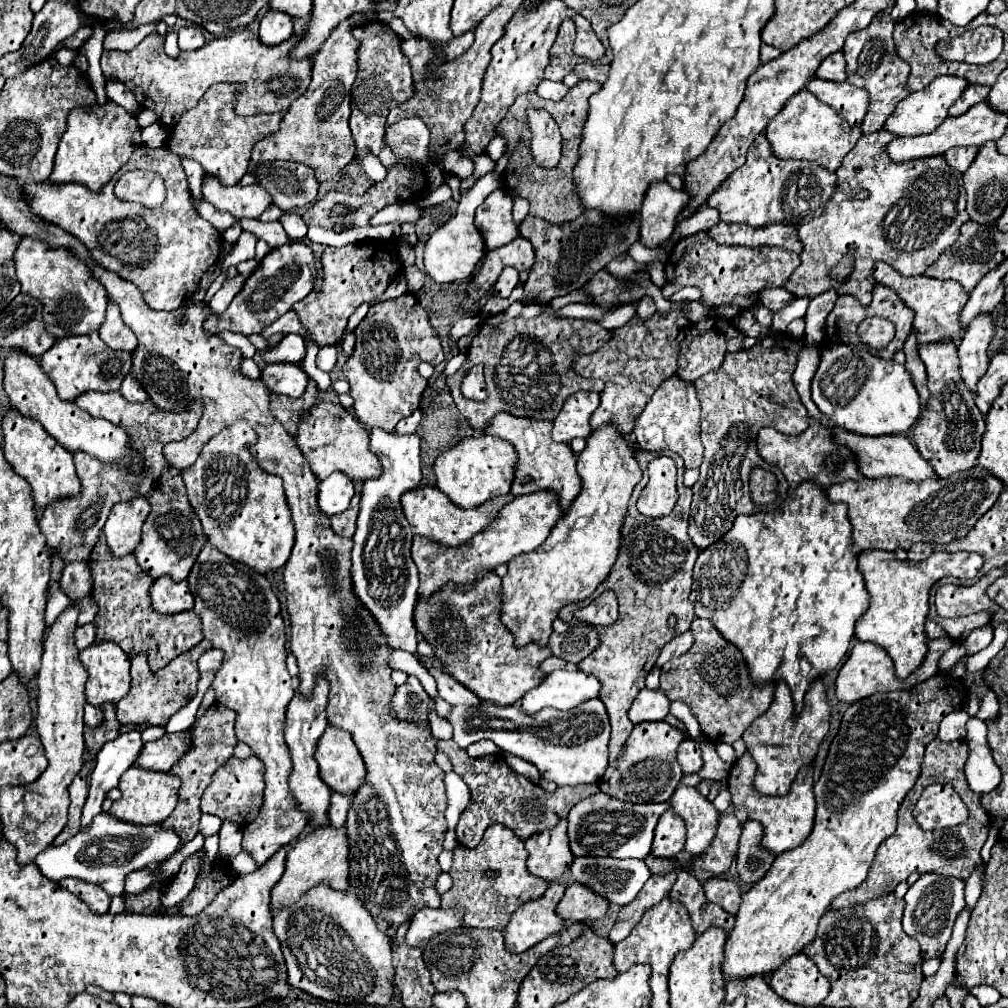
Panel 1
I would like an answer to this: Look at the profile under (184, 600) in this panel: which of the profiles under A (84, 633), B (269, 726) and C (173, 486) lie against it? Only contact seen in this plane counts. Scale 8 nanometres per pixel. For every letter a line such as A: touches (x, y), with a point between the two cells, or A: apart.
A: apart
B: touches (191, 593)
C: touches (170, 577)

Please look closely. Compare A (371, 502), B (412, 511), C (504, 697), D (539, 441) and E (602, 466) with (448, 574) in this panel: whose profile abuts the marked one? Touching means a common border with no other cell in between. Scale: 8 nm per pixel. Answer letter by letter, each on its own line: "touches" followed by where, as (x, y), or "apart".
A: touches (415, 566)
B: touches (470, 538)
C: touches (456, 583)
D: touches (542, 490)
E: touches (541, 543)

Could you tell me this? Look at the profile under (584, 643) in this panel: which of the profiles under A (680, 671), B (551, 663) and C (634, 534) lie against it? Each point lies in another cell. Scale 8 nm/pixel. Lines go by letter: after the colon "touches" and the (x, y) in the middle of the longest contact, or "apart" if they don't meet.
A: apart
B: touches (560, 658)
C: touches (595, 647)

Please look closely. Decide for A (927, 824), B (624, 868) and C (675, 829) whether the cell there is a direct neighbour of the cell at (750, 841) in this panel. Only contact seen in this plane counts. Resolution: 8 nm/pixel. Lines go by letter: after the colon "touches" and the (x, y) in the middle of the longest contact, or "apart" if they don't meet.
A: apart
B: apart
C: apart

